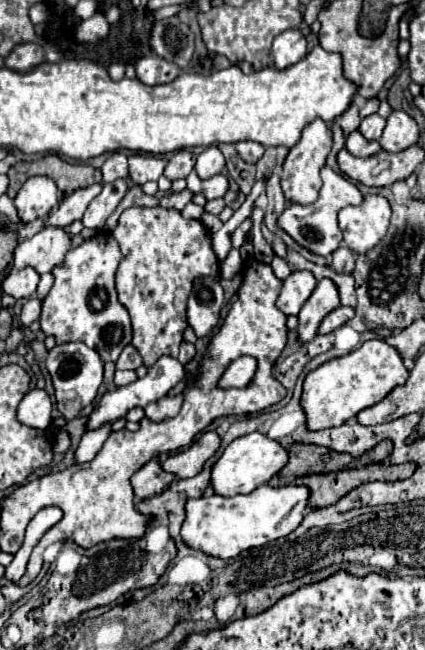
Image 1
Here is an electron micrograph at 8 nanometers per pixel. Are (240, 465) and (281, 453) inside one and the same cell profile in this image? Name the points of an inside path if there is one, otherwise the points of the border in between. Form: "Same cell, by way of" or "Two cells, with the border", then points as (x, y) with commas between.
Same cell, by way of (258, 471)

